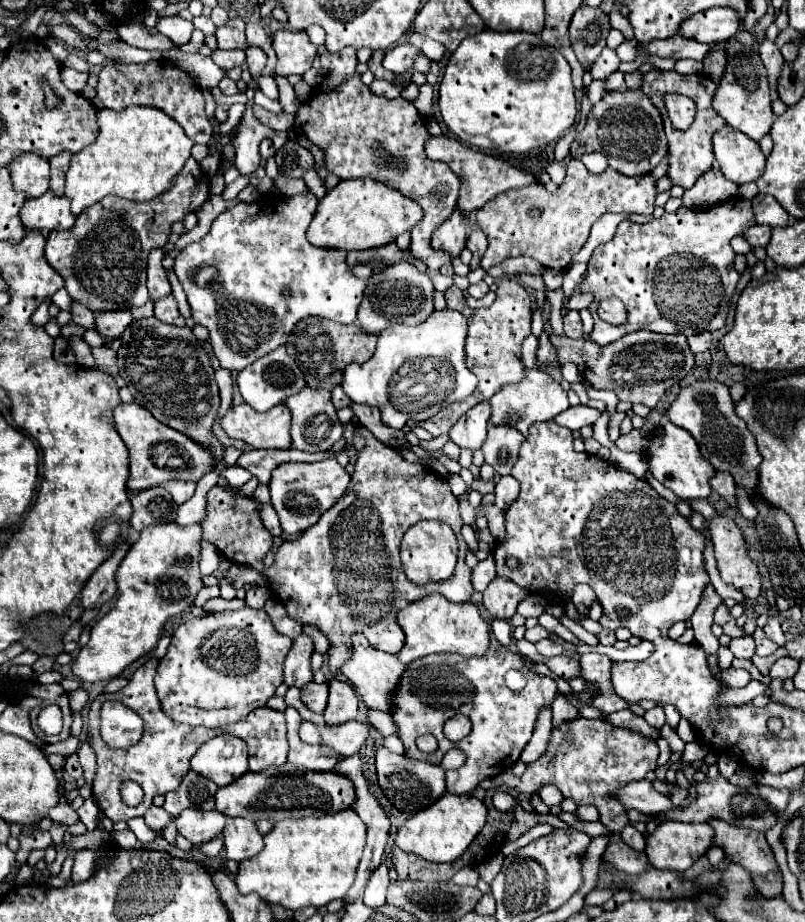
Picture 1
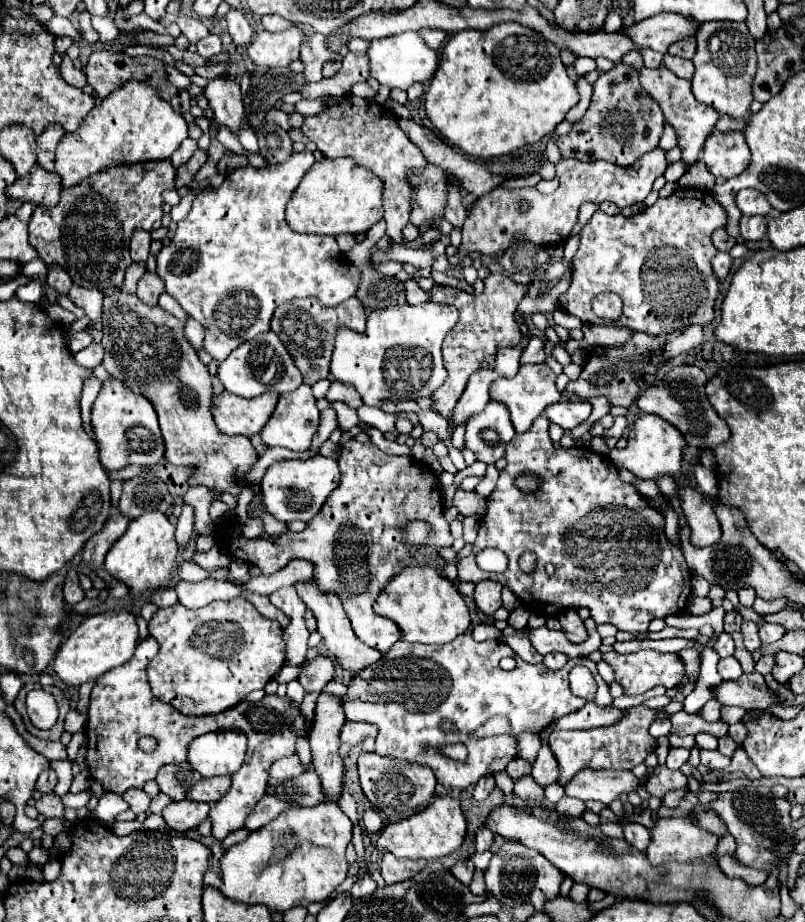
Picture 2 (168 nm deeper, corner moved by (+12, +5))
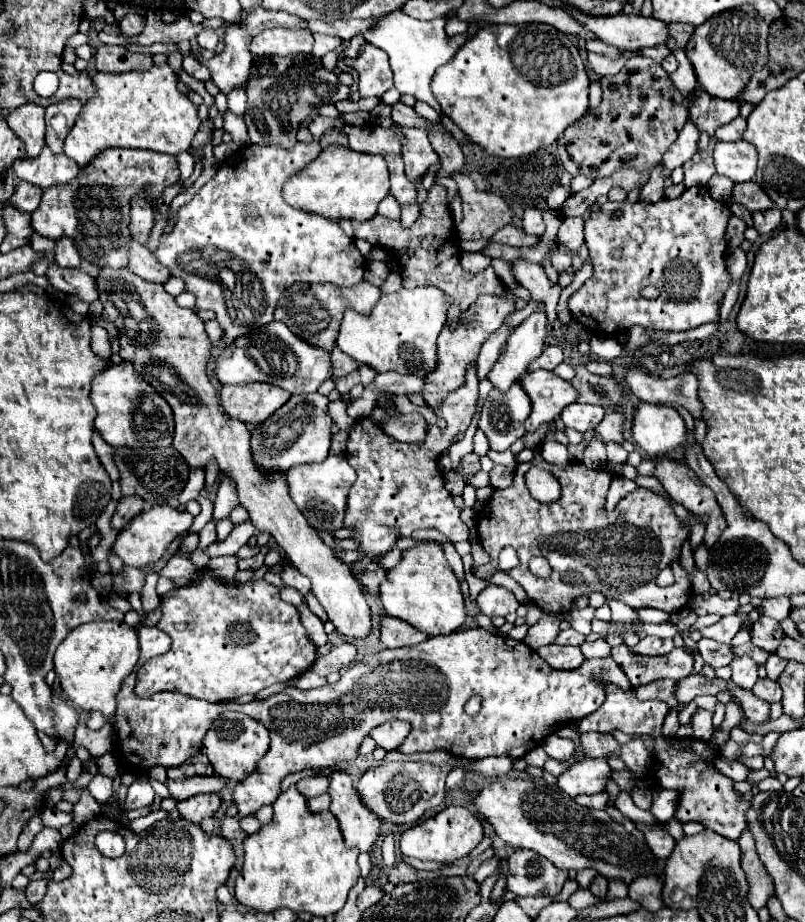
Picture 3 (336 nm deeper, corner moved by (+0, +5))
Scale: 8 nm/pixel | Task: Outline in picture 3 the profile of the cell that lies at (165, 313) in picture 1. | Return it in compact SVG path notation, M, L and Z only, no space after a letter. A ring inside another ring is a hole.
M129 238L129 270L137 276L149 280L149 282L167 282L171 276L165 266L161 266L155 256L147 250L147 246L141 246L137 240Z

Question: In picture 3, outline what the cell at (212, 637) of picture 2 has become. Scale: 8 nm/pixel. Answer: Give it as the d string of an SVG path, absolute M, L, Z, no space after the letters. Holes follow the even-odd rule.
M199 570L195 574L197 578L191 580L187 586L181 586L177 590L171 590L167 592L165 596L161 596L161 620L157 622L157 628L163 630L165 634L169 634L171 638L171 650L163 656L155 656L151 658L149 662L145 662L139 672L137 672L137 682L135 682L135 694L139 698L147 698L155 692L161 692L161 690L173 690L173 692L181 692L181 694L189 694L189 696L195 696L195 698L201 698L201 700L207 700L207 702L227 702L227 700L233 700L237 696L245 696L245 694L257 694L259 690L271 686L271 684L285 684L289 680L293 680L295 676L303 674L305 670L309 670L317 658L317 648L315 644L309 640L301 620L299 620L299 612L293 604L287 604L279 598L279 588L267 580L251 580L251 582L243 582L239 586L235 584L227 584L219 578L215 578L209 570Z

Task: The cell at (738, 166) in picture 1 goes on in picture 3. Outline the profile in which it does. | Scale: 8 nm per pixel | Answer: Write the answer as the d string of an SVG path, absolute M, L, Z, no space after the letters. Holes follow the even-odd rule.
M717 142L713 156L717 174L727 176L733 182L753 180L757 170L757 150L749 142Z

